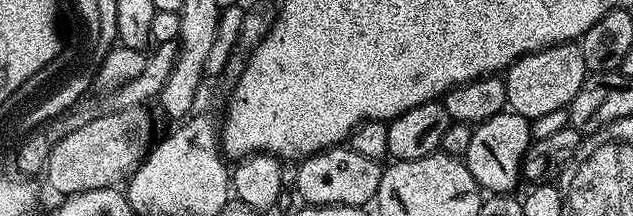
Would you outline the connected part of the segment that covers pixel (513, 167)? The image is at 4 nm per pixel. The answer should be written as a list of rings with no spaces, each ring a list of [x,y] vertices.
[[[512,111],[491,115],[482,125],[472,130],[465,145],[463,162],[482,190],[490,194],[512,194],[517,181],[522,180],[521,164],[531,144],[530,118]]]

